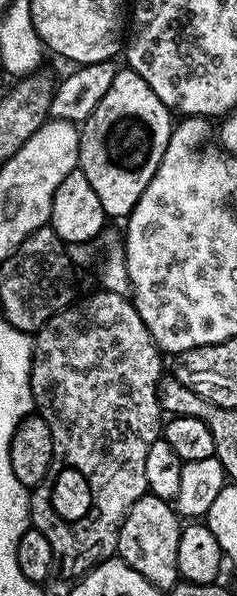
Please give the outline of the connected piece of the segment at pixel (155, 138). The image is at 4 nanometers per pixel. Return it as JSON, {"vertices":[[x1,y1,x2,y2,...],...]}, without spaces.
{"vertices":[[122,68,114,73,107,96,99,100,95,112,83,124,79,163,91,188,95,188,95,196,99,196,99,204,103,204,106,219,128,219,135,204,139,204,139,196,151,184,151,176,155,176,163,152,167,152,174,125,163,100,135,71]]}

